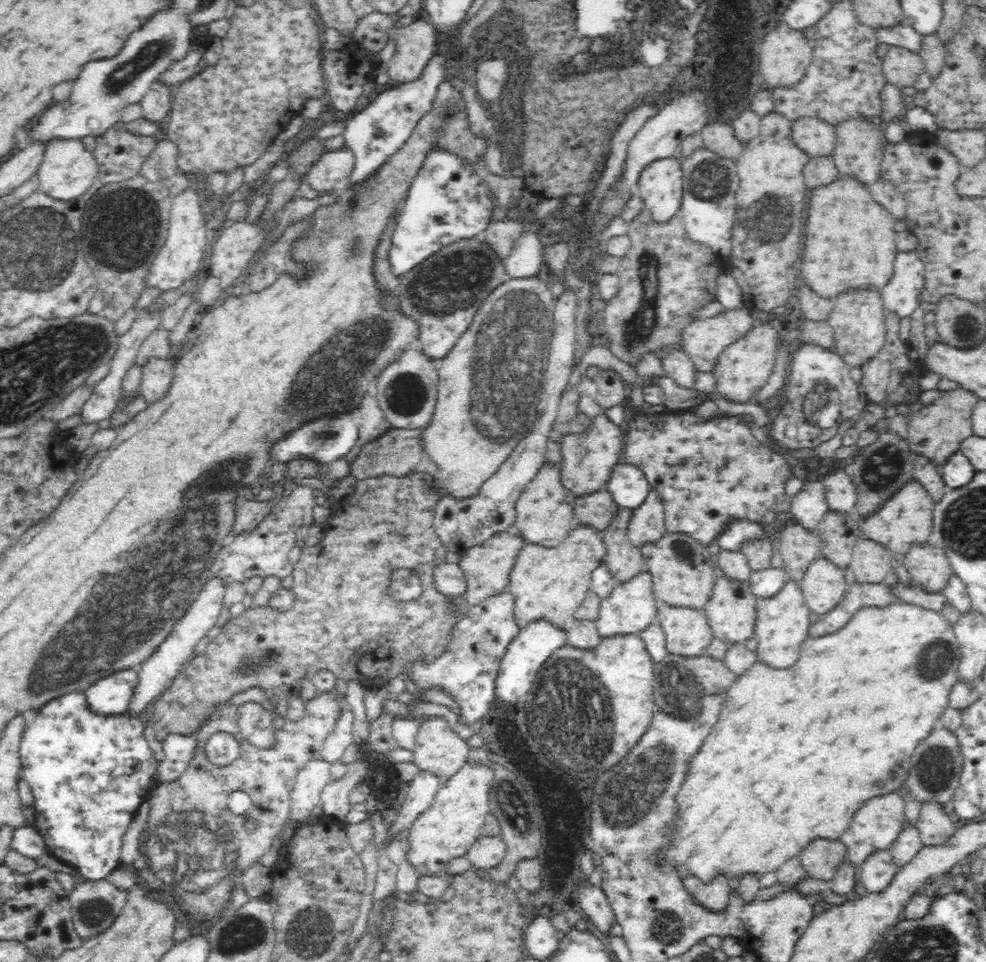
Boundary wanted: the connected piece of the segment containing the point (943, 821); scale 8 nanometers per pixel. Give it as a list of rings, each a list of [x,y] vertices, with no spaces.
[[[933,802],[922,803],[916,822],[921,843],[927,848],[948,843],[954,834],[956,823],[942,810],[942,805]]]

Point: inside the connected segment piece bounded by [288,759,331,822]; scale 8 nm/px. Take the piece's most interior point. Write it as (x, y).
(312, 778)

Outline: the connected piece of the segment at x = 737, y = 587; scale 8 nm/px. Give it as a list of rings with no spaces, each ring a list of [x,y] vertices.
[[[725,576],[717,580],[714,593],[703,609],[714,636],[728,644],[742,643],[755,636],[758,598],[751,592],[748,583],[732,581]]]

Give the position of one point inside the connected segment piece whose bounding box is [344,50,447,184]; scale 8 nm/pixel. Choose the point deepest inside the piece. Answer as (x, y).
(382, 127)

